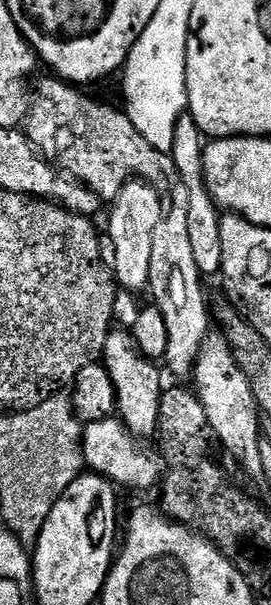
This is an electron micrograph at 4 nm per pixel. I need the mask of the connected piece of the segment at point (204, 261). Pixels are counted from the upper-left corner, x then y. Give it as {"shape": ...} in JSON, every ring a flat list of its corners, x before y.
{"shape":[[185,112,175,125,174,148,172,159,183,183,190,195,189,205,189,237,193,247,194,260,197,261,201,275,217,275,221,268,222,246,220,246,220,212,209,196,208,188,204,182,204,136,197,128,197,124,191,114]]}

